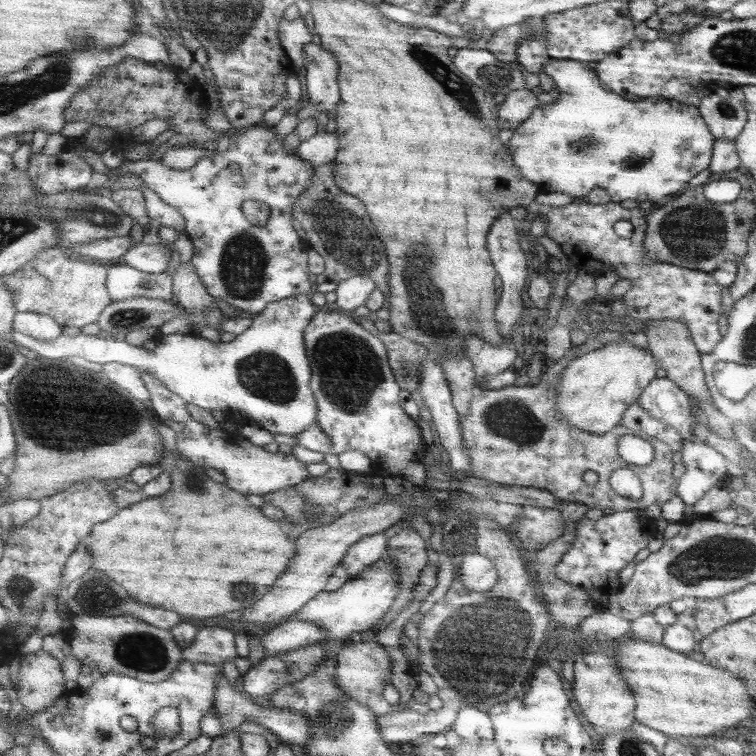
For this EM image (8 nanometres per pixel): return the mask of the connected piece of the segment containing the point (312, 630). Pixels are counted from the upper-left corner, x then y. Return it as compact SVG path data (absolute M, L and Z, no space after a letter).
M291 618L275 626L273 630L265 632L265 636L261 638L261 644L265 646L267 658L279 658L305 646L323 644L325 638L327 634L319 626Z

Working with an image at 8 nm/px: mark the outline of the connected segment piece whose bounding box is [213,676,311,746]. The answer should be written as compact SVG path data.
M221 676L221 680L219 680L217 706L215 706L213 712L219 714L227 734L235 734L237 728L249 720L253 724L261 724L261 726L269 728L273 734L283 738L285 744L299 744L301 746L301 744L307 744L309 738L311 738L311 722L305 714L297 714L297 712L291 712L291 710L279 710L279 708L263 708L263 706L255 704L253 698L247 696L239 686L231 686L231 682L225 676Z

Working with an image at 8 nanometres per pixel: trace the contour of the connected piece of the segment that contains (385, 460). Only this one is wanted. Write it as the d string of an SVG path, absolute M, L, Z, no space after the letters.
M319 310L309 324L309 330L305 332L305 342L309 350L309 362L313 364L313 394L319 402L317 426L321 426L325 434L331 436L331 454L341 458L341 454L349 450L363 452L369 456L373 464L371 472L375 476L395 476L403 480L409 464L425 466L425 456L431 454L431 446L425 444L419 424L399 404L399 394L403 388L397 384L397 376L387 362L387 350L379 336L367 332L353 314L341 310Z

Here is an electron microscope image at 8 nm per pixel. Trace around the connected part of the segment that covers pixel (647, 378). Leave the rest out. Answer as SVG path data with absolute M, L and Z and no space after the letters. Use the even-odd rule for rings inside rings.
M629 340L605 342L603 348L593 350L569 364L559 388L559 406L567 420L597 436L605 436L615 430L625 418L627 410L641 400L645 390L657 378L657 360L647 348L639 348Z

